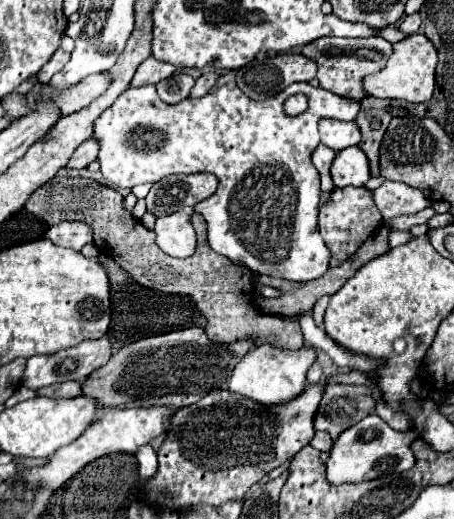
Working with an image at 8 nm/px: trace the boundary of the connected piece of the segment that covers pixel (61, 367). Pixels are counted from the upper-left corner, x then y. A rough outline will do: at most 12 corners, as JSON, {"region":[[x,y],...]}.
{"region":[[107,337],[27,359],[21,385],[83,381],[111,357]]}

